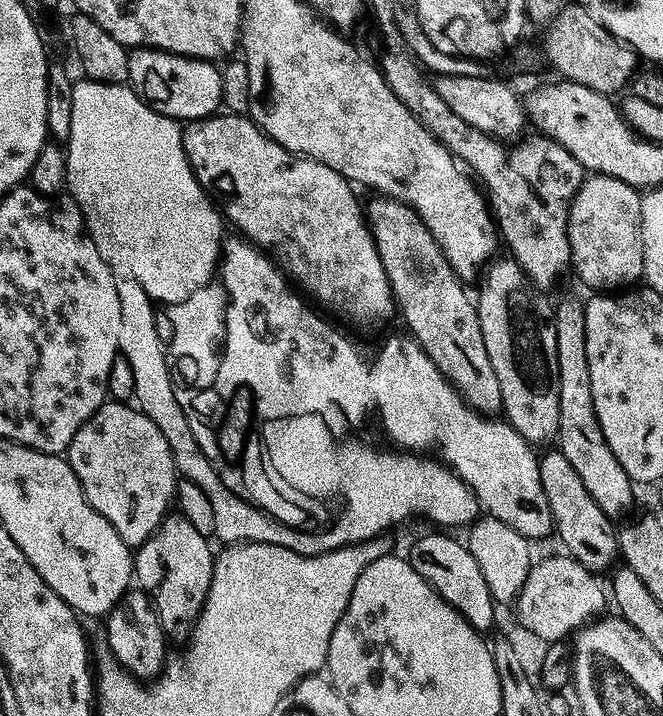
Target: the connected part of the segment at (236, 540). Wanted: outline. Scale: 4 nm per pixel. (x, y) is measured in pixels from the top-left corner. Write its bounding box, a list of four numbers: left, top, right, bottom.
[134,383,300,550]

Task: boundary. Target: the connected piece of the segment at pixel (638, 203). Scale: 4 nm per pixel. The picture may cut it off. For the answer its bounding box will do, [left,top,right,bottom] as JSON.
[567,174,643,292]

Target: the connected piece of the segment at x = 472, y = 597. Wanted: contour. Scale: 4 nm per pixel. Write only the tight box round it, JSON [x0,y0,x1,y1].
[410,535,498,634]

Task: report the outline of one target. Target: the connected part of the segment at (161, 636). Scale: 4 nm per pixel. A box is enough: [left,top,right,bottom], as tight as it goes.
[106,590,166,682]

